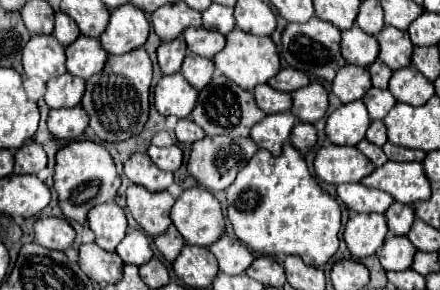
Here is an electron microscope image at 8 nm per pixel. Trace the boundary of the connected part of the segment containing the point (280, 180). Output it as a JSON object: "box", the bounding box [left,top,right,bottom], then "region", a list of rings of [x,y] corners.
{"box":[226,143,340,267],"region":[[[290,143],[278,157],[258,149],[226,189],[226,197],[236,237],[256,253],[300,255],[306,265],[320,267],[338,251],[340,203],[314,181],[304,157]]]}

